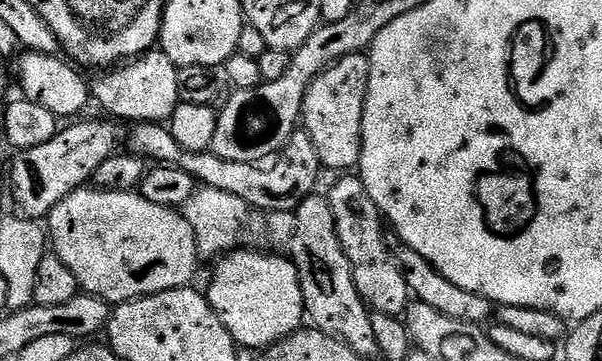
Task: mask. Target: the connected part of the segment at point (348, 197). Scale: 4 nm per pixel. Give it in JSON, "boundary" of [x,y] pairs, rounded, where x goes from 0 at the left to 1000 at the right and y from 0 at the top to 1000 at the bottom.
{"boundary":[[[578,479],[560,496],[565,499],[542,529],[542,548],[548,590],[555,590],[561,668],[568,668],[568,690],[585,737],[588,789],[623,870],[669,875],[678,856],[681,809],[664,726],[648,684],[645,695],[645,673],[638,665],[641,609],[631,593],[628,568],[621,568],[608,512],[596,490]]]}

